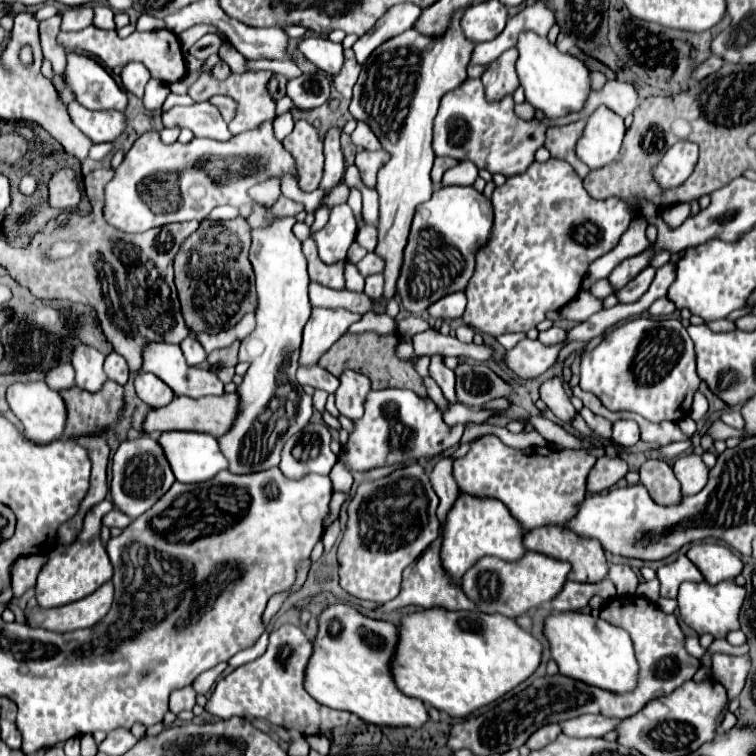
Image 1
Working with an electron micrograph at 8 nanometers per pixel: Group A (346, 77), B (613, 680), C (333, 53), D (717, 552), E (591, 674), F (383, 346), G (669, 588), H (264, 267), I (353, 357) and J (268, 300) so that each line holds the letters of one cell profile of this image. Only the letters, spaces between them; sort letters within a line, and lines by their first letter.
A
B E
C
D
F I
G
H J

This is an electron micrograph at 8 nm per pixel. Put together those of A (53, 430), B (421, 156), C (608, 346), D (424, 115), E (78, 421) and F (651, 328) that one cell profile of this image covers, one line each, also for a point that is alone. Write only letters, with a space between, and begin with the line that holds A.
A
B D
C F
E

